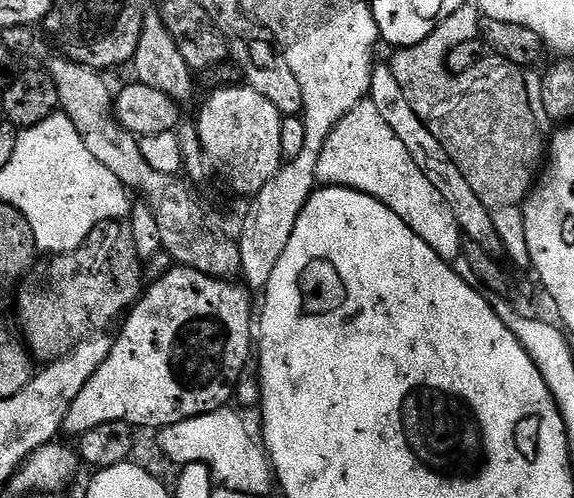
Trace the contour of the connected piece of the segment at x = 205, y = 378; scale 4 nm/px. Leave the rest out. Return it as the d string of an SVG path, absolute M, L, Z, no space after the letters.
M176 265L171 269L175 270L161 275L152 286L150 283L139 301L131 307L125 321L122 323L122 326L124 326L123 331L119 334L119 339L116 337L112 341L111 351L105 360L105 364L101 364L101 368L97 368L97 372L93 372L89 384L85 384L85 388L81 388L81 392L77 392L77 400L73 400L73 404L63 421L63 430L66 433L69 432L72 436L78 436L89 432L89 428L97 428L101 424L109 424L110 422L127 422L132 428L140 428L139 426L155 426L154 428L172 426L181 420L189 420L193 416L201 416L214 410L224 409L234 399L237 376L241 376L241 368L245 368L247 359L252 357L253 354L252 295L249 293L246 285L236 284L231 280L210 278L201 272L190 270L180 265Z

